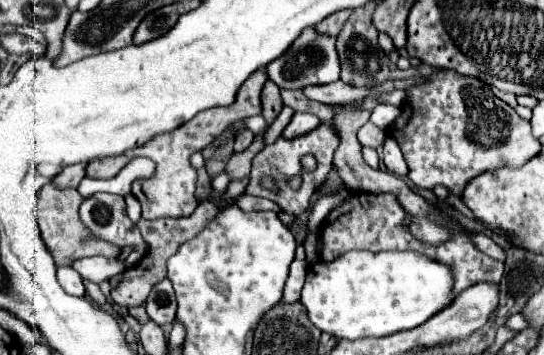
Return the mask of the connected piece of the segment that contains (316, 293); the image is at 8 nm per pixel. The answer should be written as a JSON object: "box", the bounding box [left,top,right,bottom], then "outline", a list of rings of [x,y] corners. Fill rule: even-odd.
{"box":[301,251,455,339],"outline":[[[349,251],[331,263],[319,261],[309,267],[301,303],[311,323],[337,339],[385,337],[415,329],[449,307],[455,299],[453,283],[449,265],[417,251]]]}

